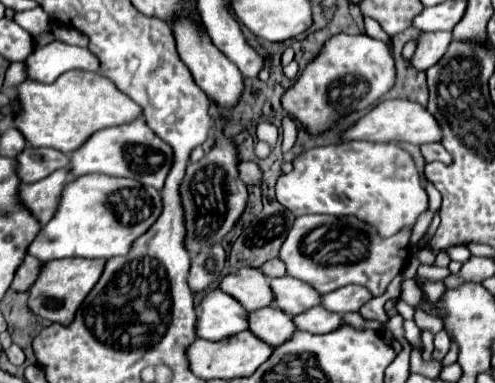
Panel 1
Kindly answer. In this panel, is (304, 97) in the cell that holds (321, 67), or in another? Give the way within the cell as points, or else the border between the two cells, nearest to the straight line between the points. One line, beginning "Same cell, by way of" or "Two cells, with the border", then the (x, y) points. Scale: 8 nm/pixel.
Same cell, by way of (309, 83)

